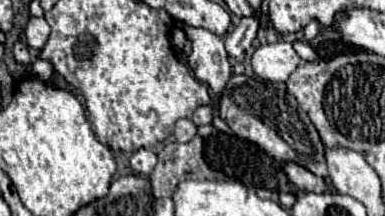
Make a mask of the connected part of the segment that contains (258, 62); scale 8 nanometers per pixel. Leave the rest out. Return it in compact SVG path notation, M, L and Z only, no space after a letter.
M278 40L272 44L262 44L252 54L252 68L262 80L286 82L296 66L302 63L290 42Z

